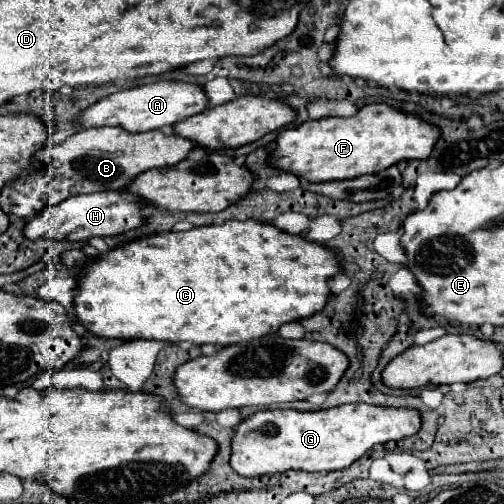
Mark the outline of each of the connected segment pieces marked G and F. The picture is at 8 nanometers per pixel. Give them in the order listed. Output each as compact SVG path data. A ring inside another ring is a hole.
M368 403L340 405L320 411L258 411L236 427L230 465L238 475L274 475L288 469L338 471L350 467L378 443L412 437L420 431L420 411Z
M370 103L360 107L352 117L310 119L282 131L270 163L310 183L354 179L384 171L400 161L428 159L436 139L440 139L440 127L424 121L420 115L396 109L388 103Z

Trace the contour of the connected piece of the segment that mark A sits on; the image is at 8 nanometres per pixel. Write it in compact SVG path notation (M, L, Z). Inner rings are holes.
M156 81L142 87L132 87L128 91L120 91L108 95L94 103L92 107L84 109L80 115L82 127L104 127L104 125L118 125L130 133L142 133L152 129L170 129L172 125L198 115L200 111L208 109L208 95L202 85L186 83L186 81Z

